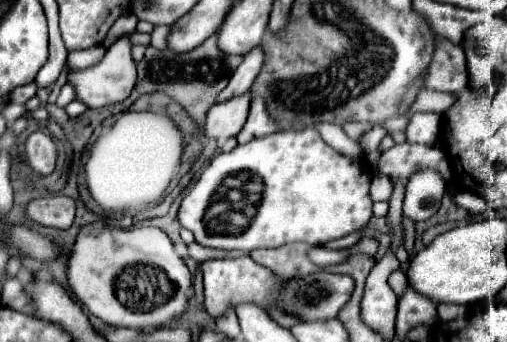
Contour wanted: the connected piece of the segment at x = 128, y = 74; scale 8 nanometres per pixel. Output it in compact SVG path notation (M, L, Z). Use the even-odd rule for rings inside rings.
M132 33L122 35L116 43L112 43L108 47L104 59L98 65L88 67L84 71L68 73L68 83L76 85L78 101L86 103L90 109L98 109L98 107L104 107L108 103L124 101L130 95L130 91L134 89L134 83L136 83L136 63L132 61L132 55L130 55L130 49L132 49L130 37L132 37Z

